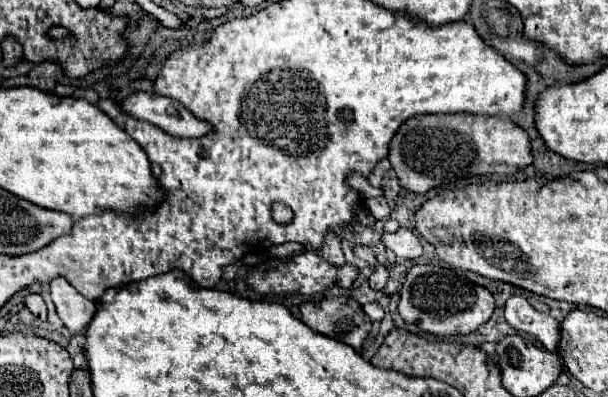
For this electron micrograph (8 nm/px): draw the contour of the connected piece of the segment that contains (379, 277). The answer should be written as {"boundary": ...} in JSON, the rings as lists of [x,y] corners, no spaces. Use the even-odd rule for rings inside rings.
{"boundary":[[[377,267],[375,269],[375,273],[369,277],[369,285],[371,285],[371,289],[375,289],[375,291],[381,291],[385,287],[385,283],[387,283],[387,269],[385,267]]]}

